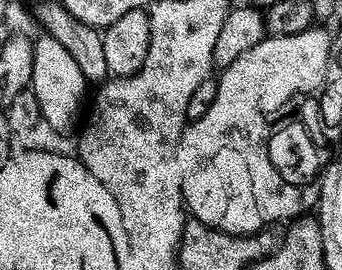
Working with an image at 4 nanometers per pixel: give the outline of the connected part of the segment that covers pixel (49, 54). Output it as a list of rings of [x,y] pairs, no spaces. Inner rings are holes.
[[[46,33],[40,34],[40,38],[32,44],[34,62],[32,64],[31,90],[39,101],[41,118],[44,124],[54,129],[58,134],[66,137],[72,136],[79,127],[81,119],[78,119],[85,91],[89,85],[77,65],[77,61],[71,57],[63,45]]]

